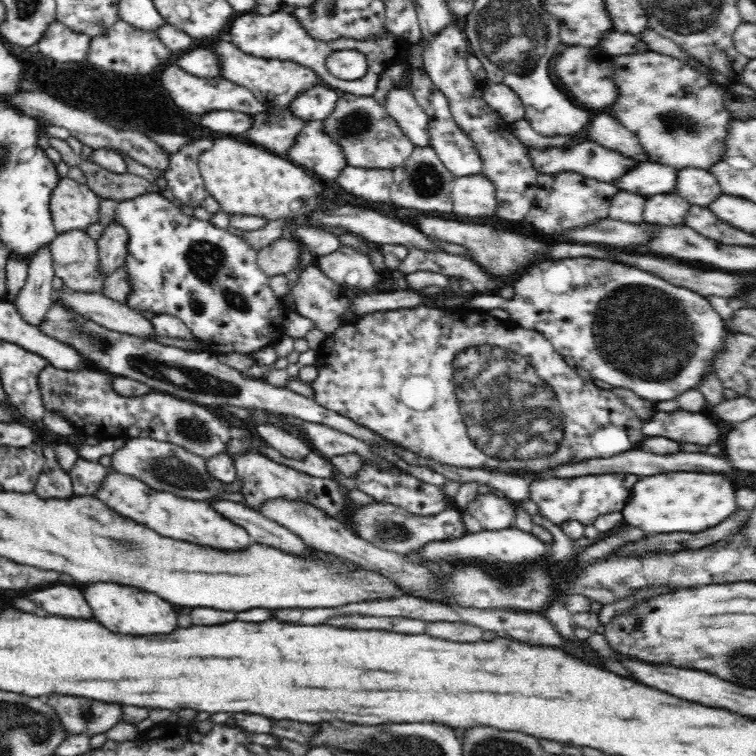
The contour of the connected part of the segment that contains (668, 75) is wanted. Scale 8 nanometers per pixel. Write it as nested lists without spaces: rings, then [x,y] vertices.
[[[654,51],[616,56],[614,82],[620,88],[610,112],[638,138],[652,162],[708,170],[724,156],[724,138],[734,118],[726,109],[729,89],[690,63]]]

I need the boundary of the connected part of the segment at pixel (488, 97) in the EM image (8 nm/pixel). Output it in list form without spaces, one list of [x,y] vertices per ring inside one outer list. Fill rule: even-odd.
[[[485,81],[481,83],[483,99],[490,108],[498,114],[504,114],[504,123],[516,121],[522,118],[522,103],[518,95],[504,85]]]

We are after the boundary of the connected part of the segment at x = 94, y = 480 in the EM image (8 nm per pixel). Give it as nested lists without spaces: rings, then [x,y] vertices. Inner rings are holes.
[[[78,458],[76,464],[68,473],[72,479],[75,494],[80,496],[96,496],[100,490],[102,478],[108,474],[109,469],[99,464],[98,461]]]

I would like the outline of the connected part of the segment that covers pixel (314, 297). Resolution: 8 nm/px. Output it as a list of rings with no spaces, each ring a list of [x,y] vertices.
[[[316,264],[308,265],[299,270],[299,279],[290,292],[294,297],[295,311],[304,316],[304,318],[309,318],[311,322],[315,323],[316,327],[327,335],[341,327],[340,316],[348,310],[348,306],[352,302],[350,298],[354,297],[344,292],[338,284],[326,277],[316,267]]]

